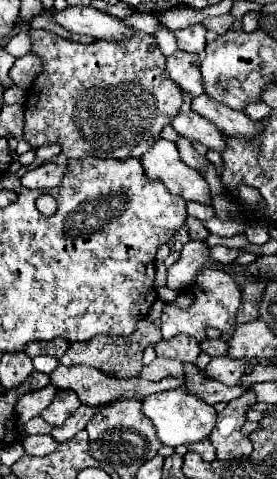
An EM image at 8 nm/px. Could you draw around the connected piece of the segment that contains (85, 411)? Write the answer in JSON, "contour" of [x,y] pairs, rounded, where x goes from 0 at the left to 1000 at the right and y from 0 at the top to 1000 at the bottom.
{"contour":[[[289,848],[224,889],[209,889],[209,894],[188,894],[188,902],[181,902],[181,910],[195,910],[195,919],[209,923],[209,927],[224,927],[224,923],[238,923],[238,919],[253,919],[274,902],[289,902],[289,898],[303,898],[303,889],[318,885],[318,877],[347,864],[347,848]]]}

